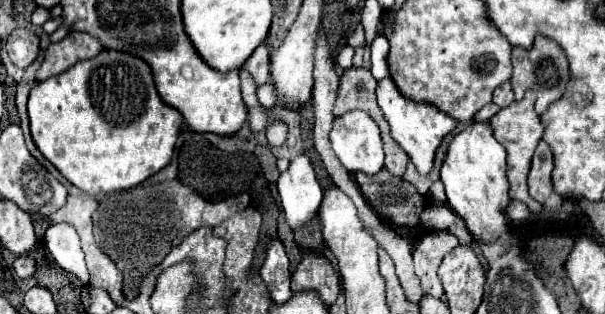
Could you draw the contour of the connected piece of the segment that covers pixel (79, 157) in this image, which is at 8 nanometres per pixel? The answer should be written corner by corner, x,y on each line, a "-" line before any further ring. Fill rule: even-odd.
102,48
94,58
90,60
84,60
84,62
78,62
76,66
68,68
64,74
58,74
58,76
52,76
52,78
46,78
42,82
36,82
34,88
30,90
30,98
28,98
28,118
30,118
30,132
32,132
32,140
36,144
36,148
44,154
44,158
56,166
56,170
68,180
72,182
74,186
78,186
80,190
84,190
86,194
94,196
94,194
108,194
108,192
116,192
116,190
124,190
124,188
132,188
132,186
138,186
140,182
144,182
148,176
160,172
172,158
174,154
174,144
176,144
176,138
178,138
178,132
180,132
180,126
182,126
182,114
178,110
174,110
172,106
164,104
156,92
156,86
154,86
154,76
152,76
152,70
150,66
138,58
138,56
132,56
128,52
118,52
118,50
108,50
108,48

